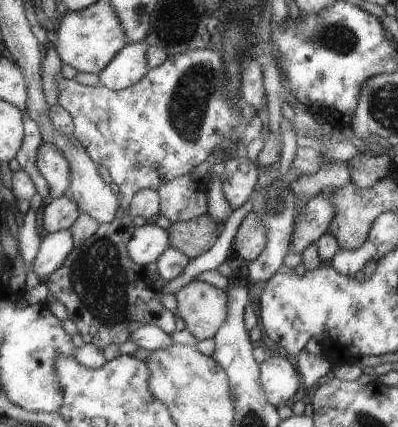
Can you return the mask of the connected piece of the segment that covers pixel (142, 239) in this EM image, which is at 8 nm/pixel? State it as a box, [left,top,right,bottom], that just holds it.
[128,223,170,266]

